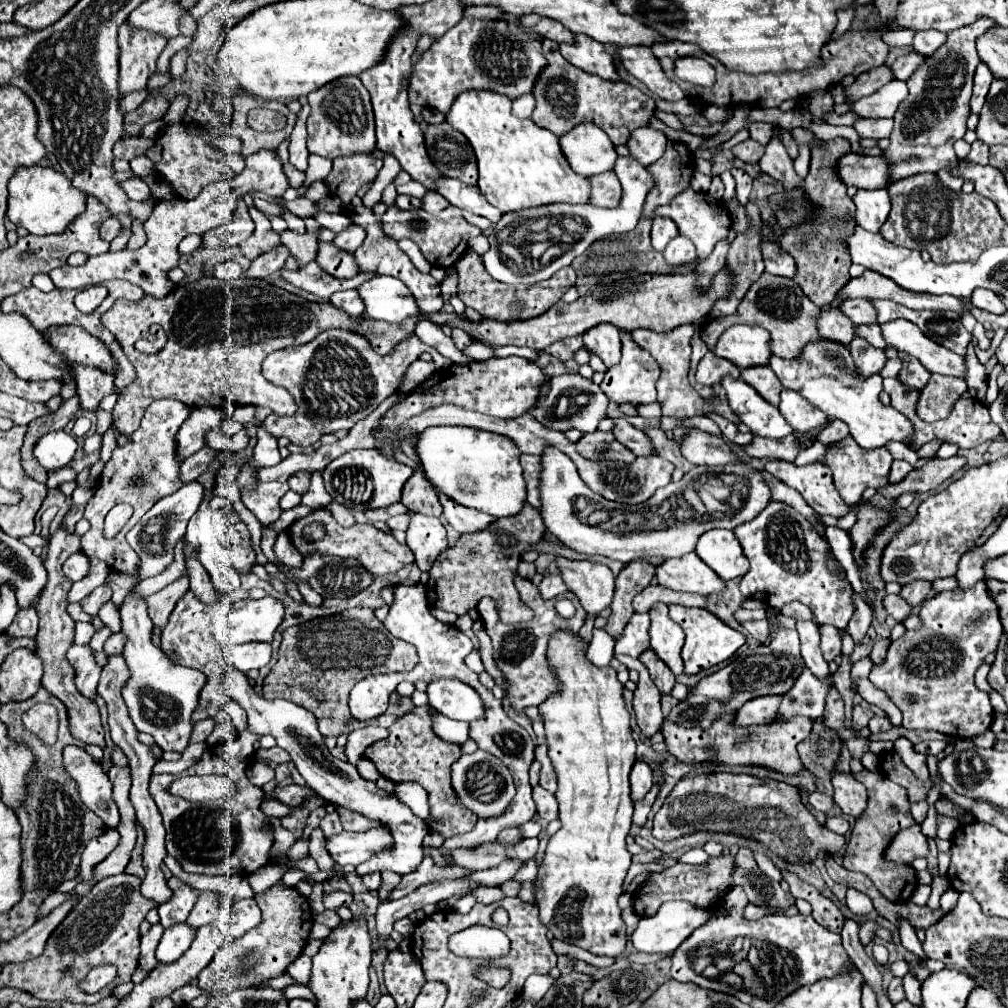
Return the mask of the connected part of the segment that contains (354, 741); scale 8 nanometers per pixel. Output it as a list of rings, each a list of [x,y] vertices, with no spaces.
[[[367,726],[361,730],[353,730],[349,734],[349,742],[345,746],[345,754],[349,758],[351,764],[359,762],[363,758],[363,752],[367,750],[367,746],[371,746],[377,740],[385,740],[389,736],[387,728],[379,728],[379,726]]]

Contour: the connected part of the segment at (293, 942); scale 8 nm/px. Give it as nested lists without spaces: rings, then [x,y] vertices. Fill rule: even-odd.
[[[275,884],[267,892],[257,894],[255,902],[263,912],[261,924],[251,932],[247,932],[243,938],[237,938],[217,950],[211,964],[203,968],[197,978],[201,990],[231,992],[237,988],[255,988],[269,978],[281,976],[287,970],[287,966],[303,952],[313,926],[309,900],[303,898],[295,888]],[[303,902],[305,902],[305,912],[303,912]]]

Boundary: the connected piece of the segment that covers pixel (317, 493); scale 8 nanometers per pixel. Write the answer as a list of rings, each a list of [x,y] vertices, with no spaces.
[[[322,472],[312,473],[309,490],[301,496],[301,504],[317,509],[327,506],[331,501],[332,498],[325,490],[323,484]]]

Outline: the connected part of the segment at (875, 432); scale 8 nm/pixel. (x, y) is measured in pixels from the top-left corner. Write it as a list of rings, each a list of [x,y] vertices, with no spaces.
[[[821,340],[821,342],[809,344],[801,358],[785,360],[785,358],[773,356],[769,366],[785,388],[799,392],[813,406],[821,408],[827,416],[843,420],[849,426],[851,436],[857,440],[861,448],[865,450],[883,448],[891,440],[903,442],[907,446],[913,442],[913,424],[893,406],[883,406],[879,402],[879,392],[883,390],[883,384],[881,384],[883,378],[875,374],[867,380],[859,380],[847,346]]]

